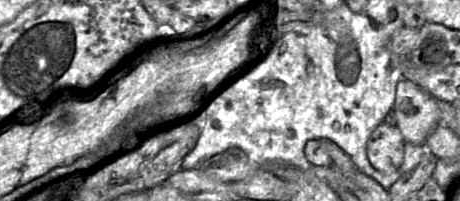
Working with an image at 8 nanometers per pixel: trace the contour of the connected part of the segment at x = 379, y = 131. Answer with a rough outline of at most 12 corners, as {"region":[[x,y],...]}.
{"region":[[382,122],[367,142],[378,172],[403,163],[405,140],[397,126]]}

